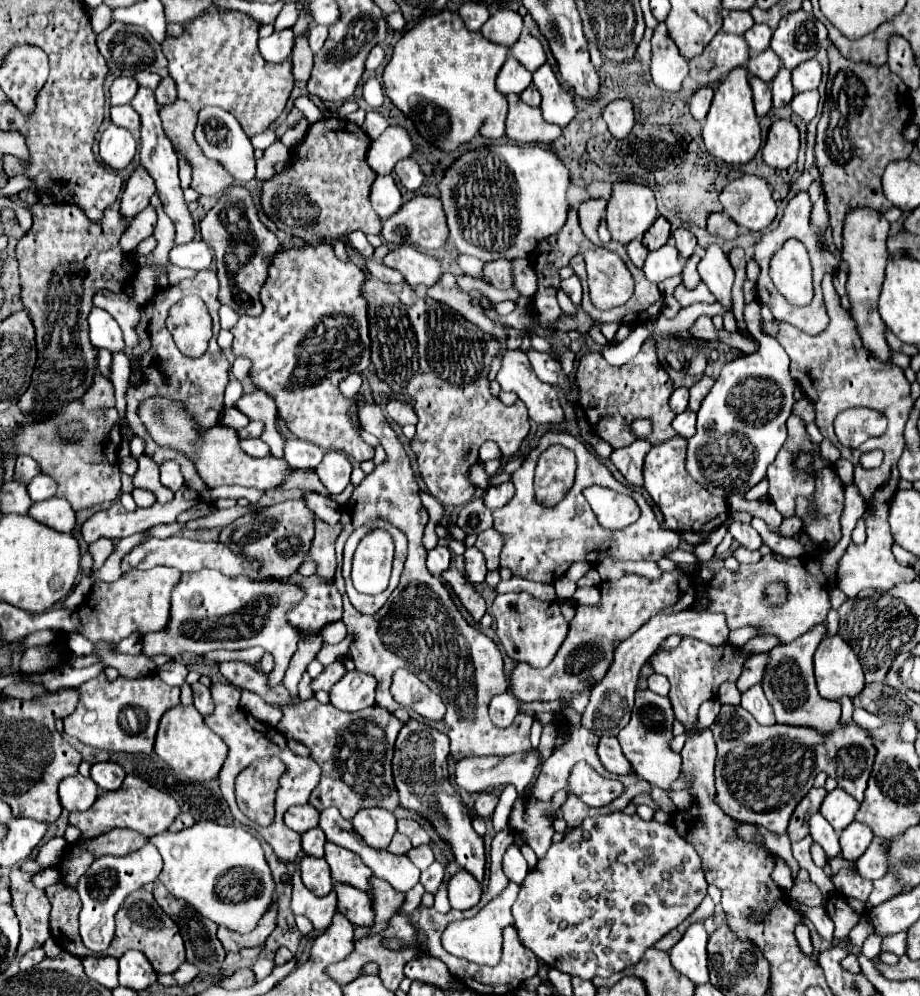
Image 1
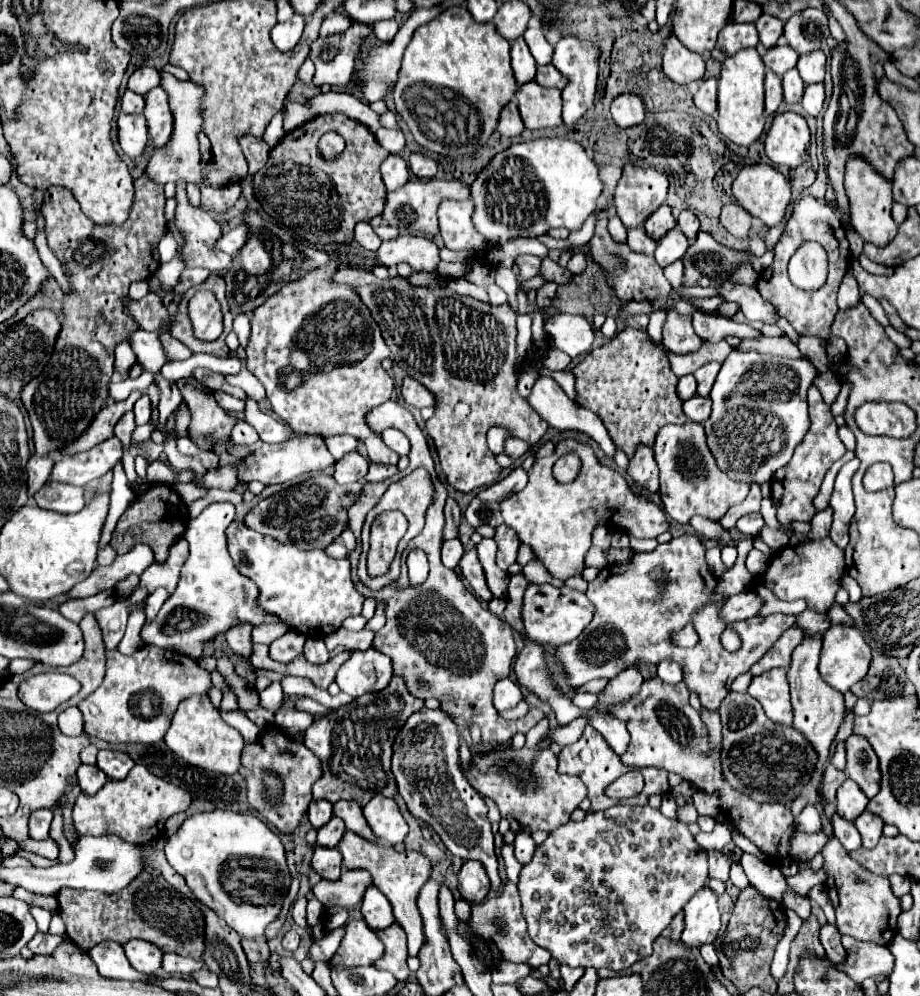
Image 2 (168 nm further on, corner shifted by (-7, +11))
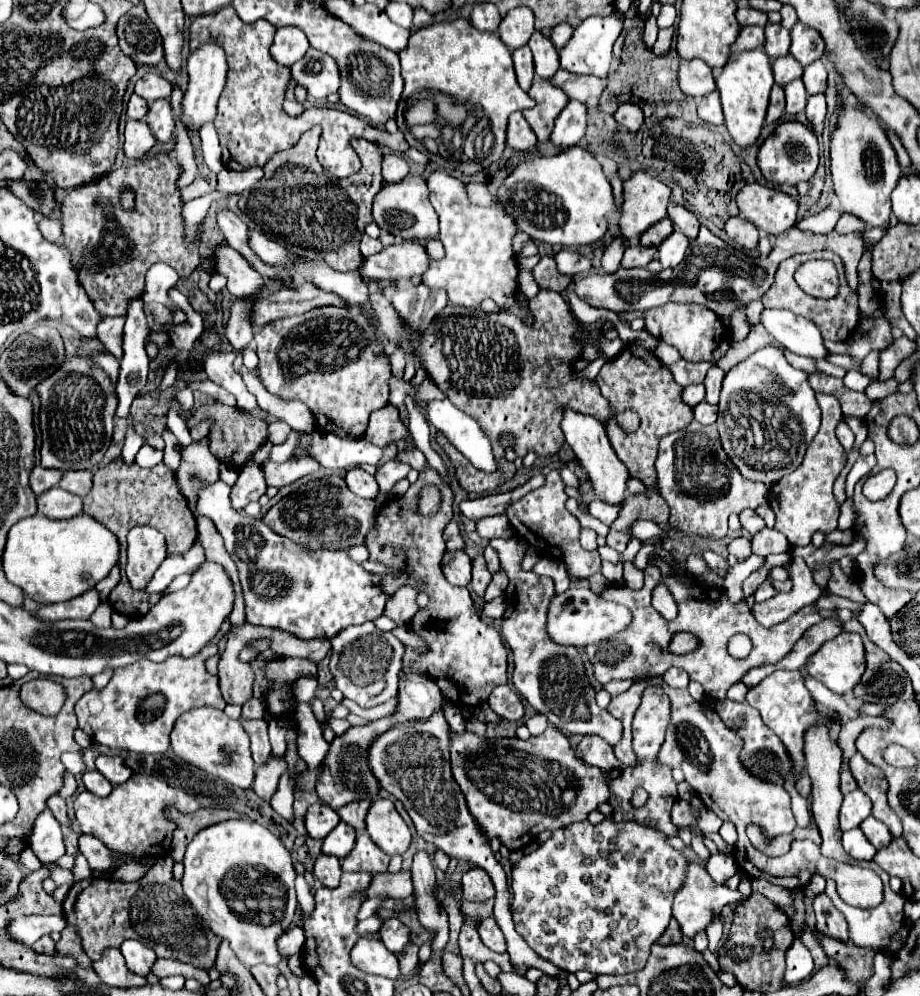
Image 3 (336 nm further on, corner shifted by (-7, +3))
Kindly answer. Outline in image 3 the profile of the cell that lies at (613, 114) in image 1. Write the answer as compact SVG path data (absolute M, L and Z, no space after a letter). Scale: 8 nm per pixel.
M621 104L613 116L617 124L621 124L629 132L639 132L643 126L643 110L637 104Z

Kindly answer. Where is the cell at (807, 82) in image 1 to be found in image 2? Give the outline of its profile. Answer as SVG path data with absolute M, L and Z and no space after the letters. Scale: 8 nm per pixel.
M815 50L811 54L805 54L797 62L797 70L805 84L823 82L825 76L825 54L821 50Z

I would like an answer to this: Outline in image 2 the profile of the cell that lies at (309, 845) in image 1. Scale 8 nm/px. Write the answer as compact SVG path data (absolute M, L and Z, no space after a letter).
M333 816L323 828L317 830L317 844L319 846L337 846L345 834L345 822L337 816Z

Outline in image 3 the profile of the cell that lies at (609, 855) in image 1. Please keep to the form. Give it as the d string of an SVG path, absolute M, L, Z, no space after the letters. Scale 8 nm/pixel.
M605 818L601 824L589 824L585 822L575 822L569 824L557 832L553 832L553 836L541 844L533 854L527 854L519 860L519 864L513 868L511 874L511 890L513 890L513 902L511 902L511 912L513 912L513 922L517 932L525 938L525 942L545 960L553 962L559 970L563 972L577 972L577 970L587 970L595 976L599 974L629 974L629 972L637 972L645 966L647 956L651 952L651 944L665 932L669 920L671 920L671 904L673 904L673 896L681 890L681 884L685 882L685 864L689 864L689 860L675 850L669 842L665 832L647 826L647 824L637 824L633 820L627 822L613 822L611 818Z

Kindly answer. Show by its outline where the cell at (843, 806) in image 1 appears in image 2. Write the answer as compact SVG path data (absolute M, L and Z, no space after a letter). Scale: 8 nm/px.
M847 778L837 790L837 814L845 820L855 820L861 812L865 812L867 802L867 796L851 778Z

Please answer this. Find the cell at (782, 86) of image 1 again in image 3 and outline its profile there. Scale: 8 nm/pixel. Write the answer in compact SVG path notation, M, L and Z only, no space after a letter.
M797 78L785 86L785 98L787 98L787 114L795 116L805 110L807 104L807 92L803 88L803 82Z

